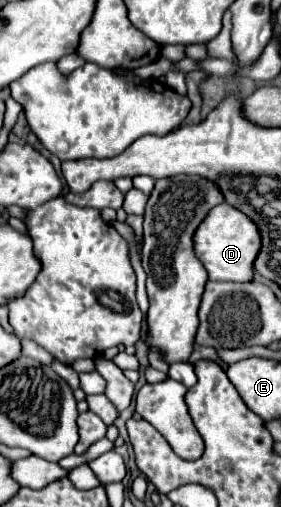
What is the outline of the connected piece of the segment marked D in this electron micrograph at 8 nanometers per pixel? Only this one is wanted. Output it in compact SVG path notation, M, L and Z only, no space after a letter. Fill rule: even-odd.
M221 202L195 230L193 250L195 256L205 264L209 280L249 282L253 278L253 260L259 252L259 232L245 214Z

